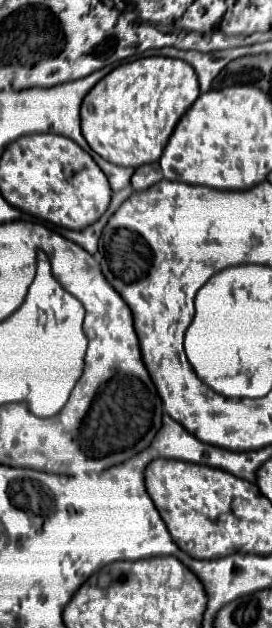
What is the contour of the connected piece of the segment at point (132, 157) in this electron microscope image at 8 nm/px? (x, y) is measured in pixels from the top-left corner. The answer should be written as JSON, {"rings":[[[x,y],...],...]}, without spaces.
{"rings":[[[165,56],[139,58],[117,66],[93,86],[81,104],[81,130],[91,150],[101,158],[117,166],[135,168],[159,160],[175,124],[197,96],[197,74],[187,62]]]}

